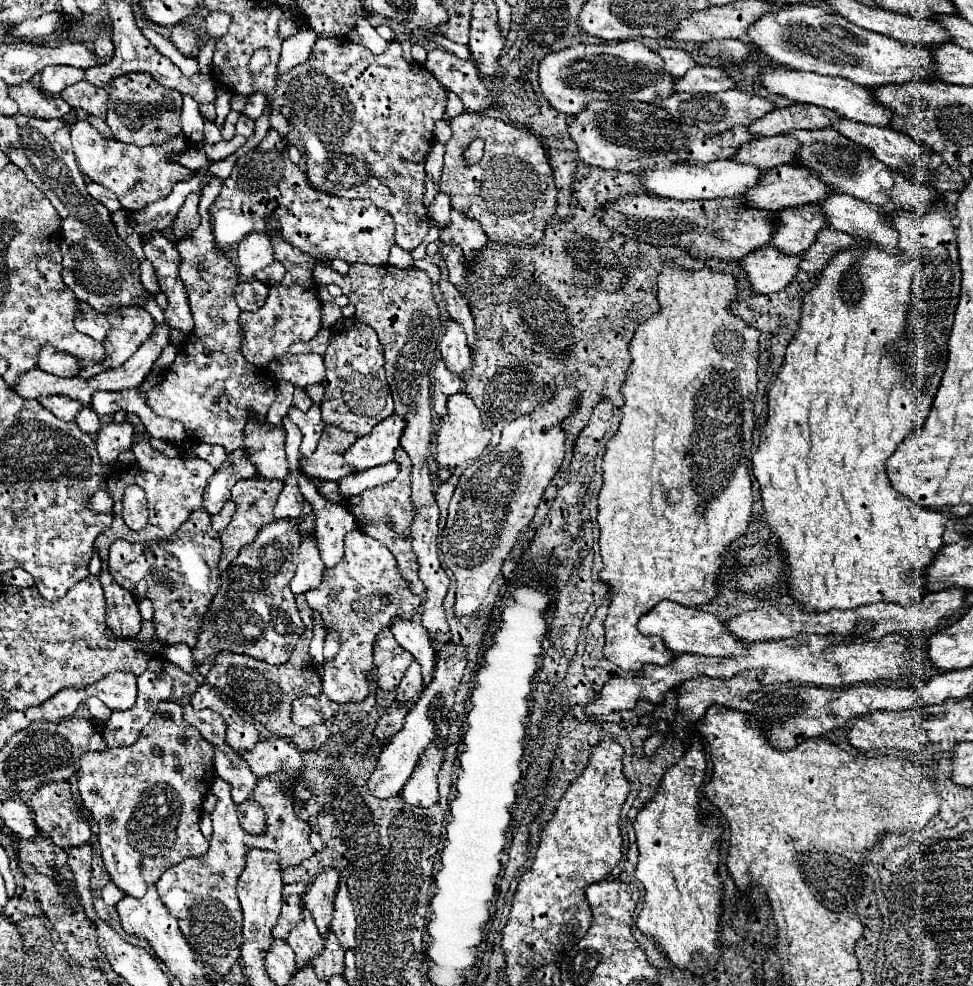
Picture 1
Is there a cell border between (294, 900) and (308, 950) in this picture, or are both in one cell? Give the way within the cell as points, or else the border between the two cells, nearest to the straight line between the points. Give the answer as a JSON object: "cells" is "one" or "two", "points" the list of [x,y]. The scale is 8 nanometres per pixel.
{"cells":"two","points":[[287,940],[289,938],[290,932],[295,927],[297,927],[297,925],[301,922],[302,914],[305,907]]}

